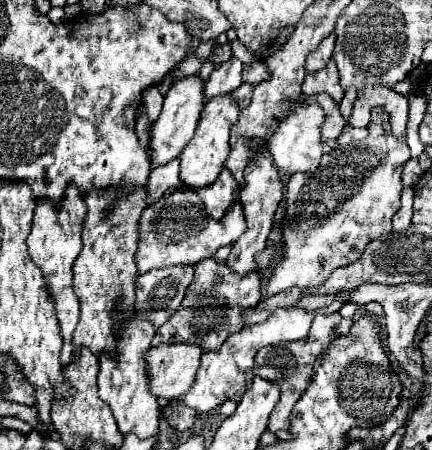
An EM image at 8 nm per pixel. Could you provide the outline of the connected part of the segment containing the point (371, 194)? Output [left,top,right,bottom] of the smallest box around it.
[267,106,411,296]

